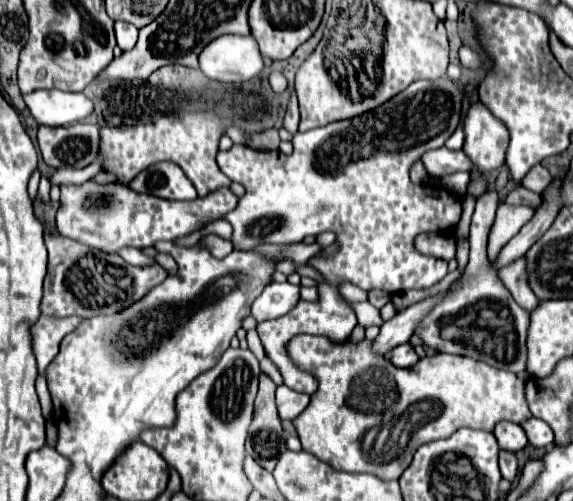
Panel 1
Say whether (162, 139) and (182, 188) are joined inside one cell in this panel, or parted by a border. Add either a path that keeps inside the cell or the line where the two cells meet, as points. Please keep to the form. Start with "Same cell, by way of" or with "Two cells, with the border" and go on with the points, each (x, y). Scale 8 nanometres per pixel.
Two cells, with the border (135, 177), (152, 164), (157, 164), (161, 161), (172, 161), (178, 164), (184, 171), (184, 174), (190, 179), (198, 193), (198, 197)

